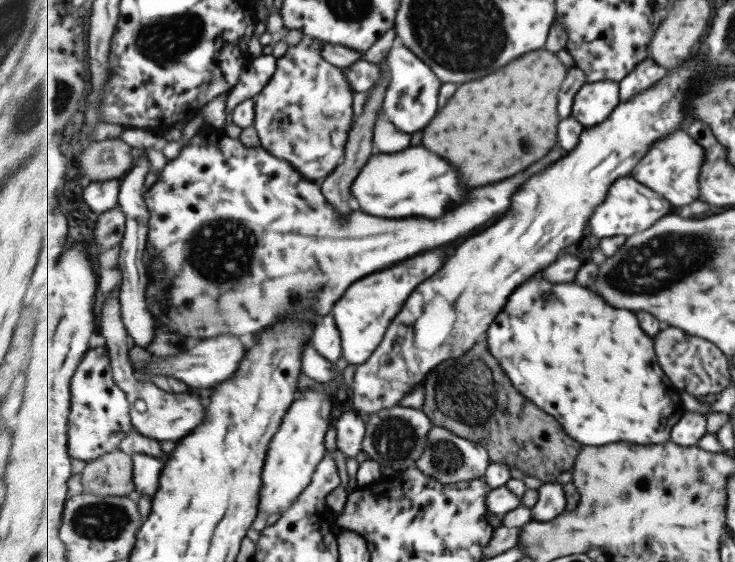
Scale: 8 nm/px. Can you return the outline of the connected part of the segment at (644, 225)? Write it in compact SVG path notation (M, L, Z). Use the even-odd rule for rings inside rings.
M623 177L617 180L617 184L613 184L613 192L609 192L609 200L605 200L605 204L601 208L597 208L589 226L597 238L609 238L609 236L619 236L619 234L633 236L635 232L649 230L653 226L653 222L667 216L671 212L671 208L673 206L669 204L669 200L665 200L661 194L657 194L645 184L641 184L641 181L635 177Z

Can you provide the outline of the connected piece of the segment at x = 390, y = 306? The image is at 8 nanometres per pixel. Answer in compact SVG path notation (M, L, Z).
M447 246L427 250L423 254L409 258L409 260L403 260L401 264L395 264L395 268L375 272L370 277L359 280L348 288L347 294L344 294L335 303L331 312L341 331L343 357L348 364L359 366L370 359L370 356L384 341L385 333L391 326L393 319L404 310L405 303L408 302L412 292L421 283L425 283L425 280L441 271L448 260L447 250L450 250Z

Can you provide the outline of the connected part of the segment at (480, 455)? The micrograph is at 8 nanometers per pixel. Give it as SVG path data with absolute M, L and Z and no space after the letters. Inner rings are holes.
M433 423L427 435L425 452L417 460L415 467L443 484L453 484L483 478L491 463L489 450L485 446L481 446L478 442L467 440L462 436L457 436L457 433L452 430Z

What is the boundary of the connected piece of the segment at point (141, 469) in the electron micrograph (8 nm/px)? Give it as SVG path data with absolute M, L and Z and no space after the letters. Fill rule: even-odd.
M133 454L134 460L134 483L136 490L135 498L139 494L146 494L151 498L159 490L162 470L165 463L163 460L149 456L148 454Z

